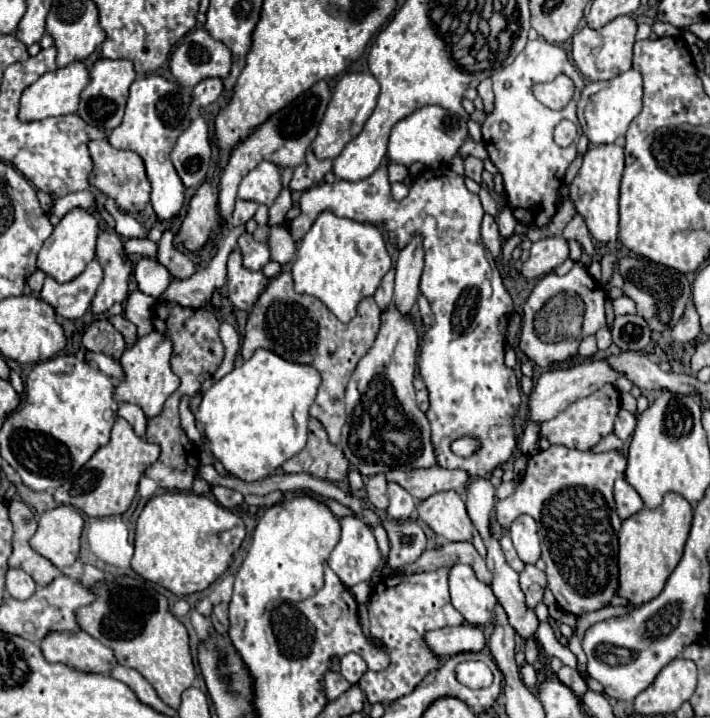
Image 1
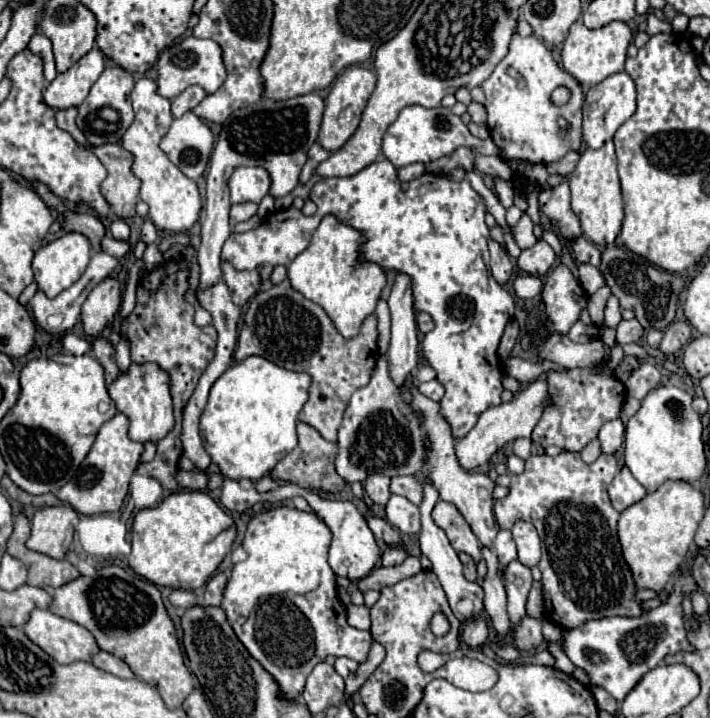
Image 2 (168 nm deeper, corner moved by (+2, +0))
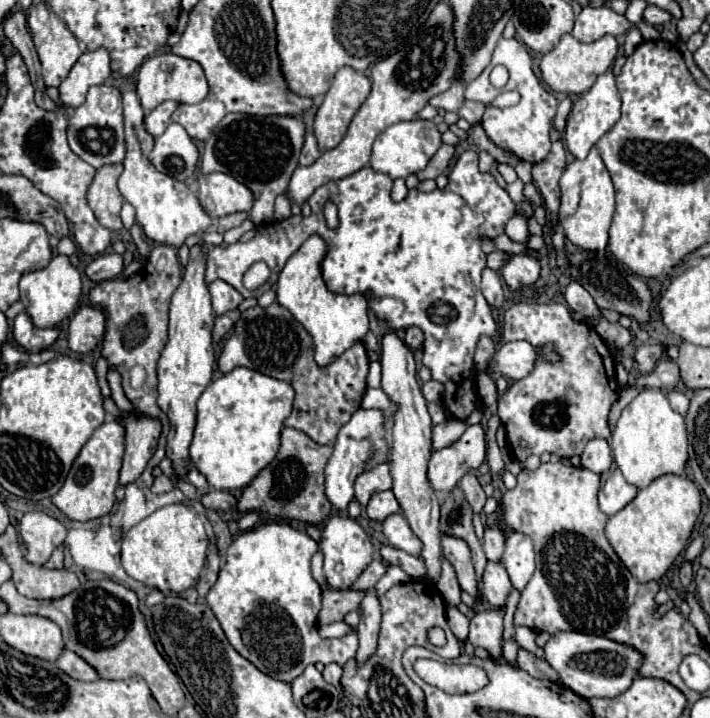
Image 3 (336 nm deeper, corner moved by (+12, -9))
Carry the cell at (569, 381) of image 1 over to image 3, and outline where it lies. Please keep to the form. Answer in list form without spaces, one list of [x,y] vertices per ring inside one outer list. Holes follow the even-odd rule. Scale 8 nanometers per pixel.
[[[480,423],[468,425],[460,439],[432,453],[428,463],[428,479],[434,491],[452,491],[460,479],[482,465],[486,459],[486,437]]]

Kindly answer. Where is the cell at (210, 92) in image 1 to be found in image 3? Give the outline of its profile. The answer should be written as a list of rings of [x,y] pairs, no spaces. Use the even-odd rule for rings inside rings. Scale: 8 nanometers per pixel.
[[[164,101],[164,103],[160,103],[154,111],[150,111],[148,115],[146,115],[146,129],[154,135],[154,137],[158,137],[158,135],[162,135],[164,131],[166,131],[166,127],[170,125],[170,117],[172,117],[172,113],[176,111],[176,107],[178,107],[178,103],[176,101]]]

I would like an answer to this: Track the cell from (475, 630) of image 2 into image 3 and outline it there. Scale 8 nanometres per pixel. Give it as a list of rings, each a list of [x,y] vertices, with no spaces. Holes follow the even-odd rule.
[[[502,609],[480,611],[470,619],[468,641],[474,647],[484,647],[492,657],[502,655]]]

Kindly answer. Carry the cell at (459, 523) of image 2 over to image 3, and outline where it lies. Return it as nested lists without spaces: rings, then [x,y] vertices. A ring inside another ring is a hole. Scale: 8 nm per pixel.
[[[444,533],[442,535],[442,555],[454,565],[462,591],[468,591],[472,597],[476,597],[478,583],[476,583],[472,559],[470,559],[470,549],[464,543],[464,539],[458,539],[458,537]]]

